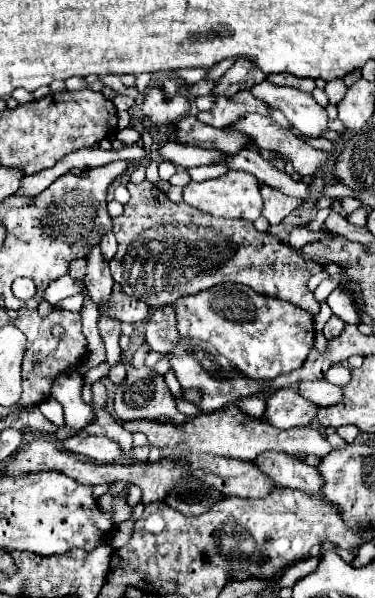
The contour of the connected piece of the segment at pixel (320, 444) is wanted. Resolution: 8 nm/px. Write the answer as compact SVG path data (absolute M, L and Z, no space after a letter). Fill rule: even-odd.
M229 405L211 413L201 413L193 419L187 419L185 425L169 425L169 423L153 423L147 419L139 419L139 421L129 421L129 423L121 423L125 431L129 433L145 433L149 443L153 447L161 449L163 457L181 457L185 451L199 451L199 453L211 453L211 455L221 455L221 457L233 457L233 459L241 459L241 461L255 461L255 457L261 451L267 449L275 449L275 451L285 451L285 453L293 453L293 455L307 455L313 453L317 457L327 455L329 451L333 451L333 447L329 445L329 441L325 439L325 435L311 427L293 427L293 429L277 429L271 427L269 423L265 423L265 419L255 419L249 417L245 413L241 413L237 409L237 405Z

